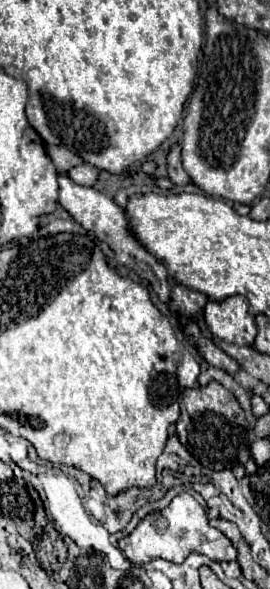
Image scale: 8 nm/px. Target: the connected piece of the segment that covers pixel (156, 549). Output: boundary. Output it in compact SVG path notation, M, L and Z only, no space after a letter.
M188 492L178 494L164 510L148 514L130 536L126 536L118 542L118 546L126 554L126 558L138 566L142 566L154 558L164 558L164 560L180 564L192 552L206 554L214 562L230 562L230 560L236 560L236 556L238 556L232 542L220 530L216 530L208 524L206 510Z

